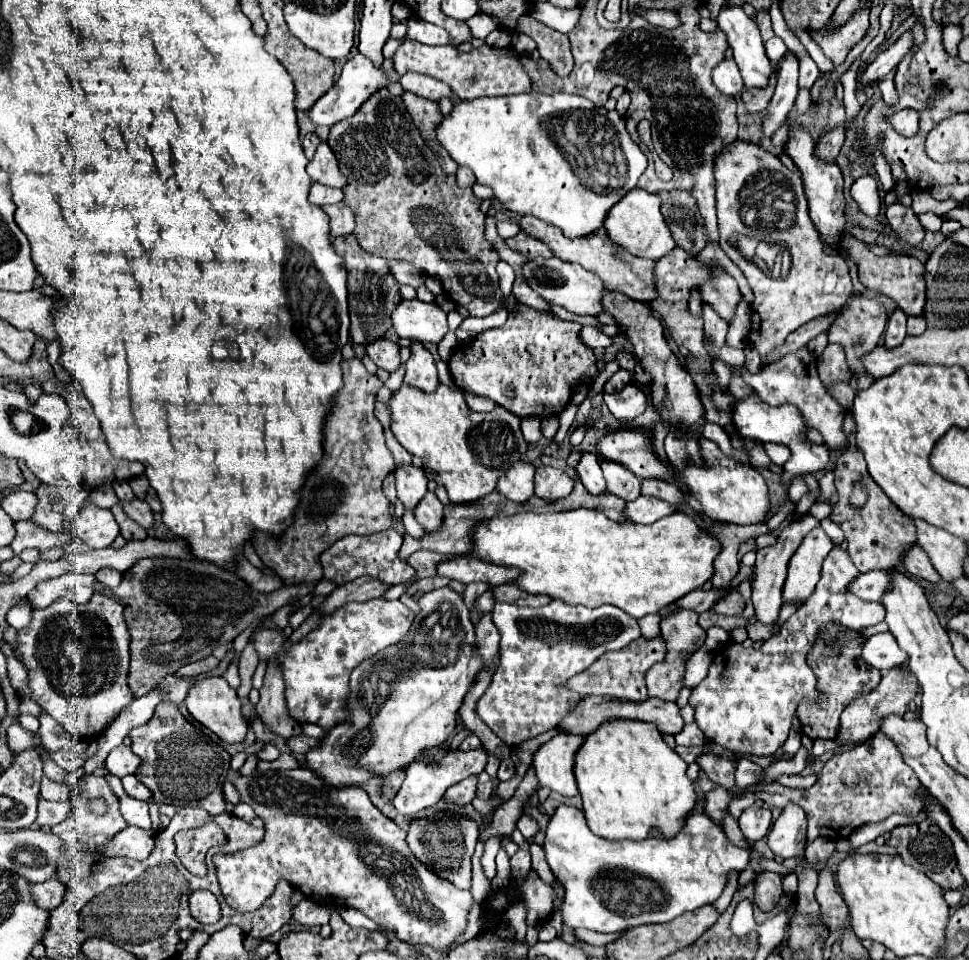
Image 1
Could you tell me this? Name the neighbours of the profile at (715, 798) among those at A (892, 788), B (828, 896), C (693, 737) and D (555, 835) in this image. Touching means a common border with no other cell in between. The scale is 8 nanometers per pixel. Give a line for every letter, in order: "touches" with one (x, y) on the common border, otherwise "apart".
A: touches (729, 799)
B: apart
C: apart
D: touches (712, 819)

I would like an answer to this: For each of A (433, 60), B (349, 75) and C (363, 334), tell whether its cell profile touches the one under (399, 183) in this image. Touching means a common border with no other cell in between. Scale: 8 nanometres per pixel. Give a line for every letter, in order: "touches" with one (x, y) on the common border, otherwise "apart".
A: apart
B: touches (365, 102)
C: touches (366, 250)

